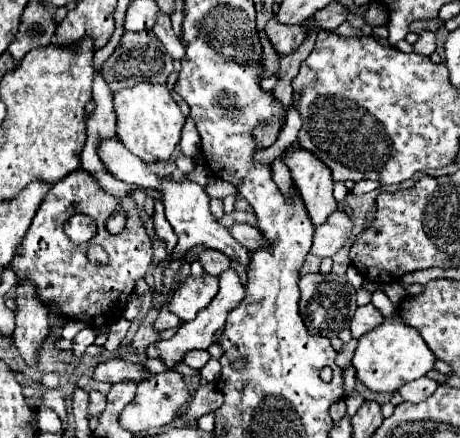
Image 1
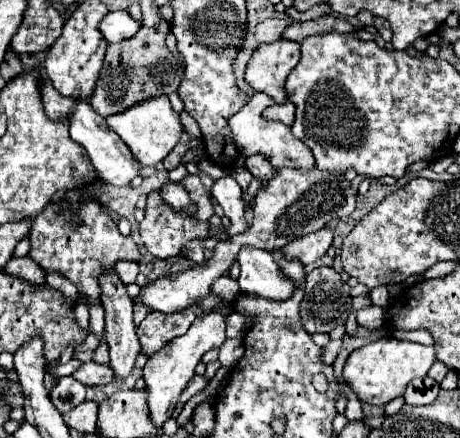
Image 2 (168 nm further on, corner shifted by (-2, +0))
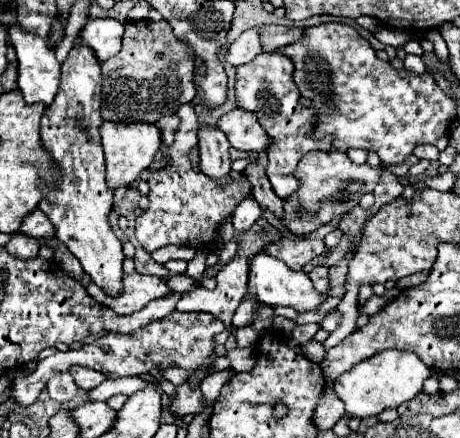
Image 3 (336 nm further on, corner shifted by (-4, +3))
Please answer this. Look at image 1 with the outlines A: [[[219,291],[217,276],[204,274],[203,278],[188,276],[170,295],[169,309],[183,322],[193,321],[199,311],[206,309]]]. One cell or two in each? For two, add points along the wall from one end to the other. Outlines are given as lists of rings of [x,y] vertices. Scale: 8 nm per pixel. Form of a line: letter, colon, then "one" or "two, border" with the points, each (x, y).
A: one

